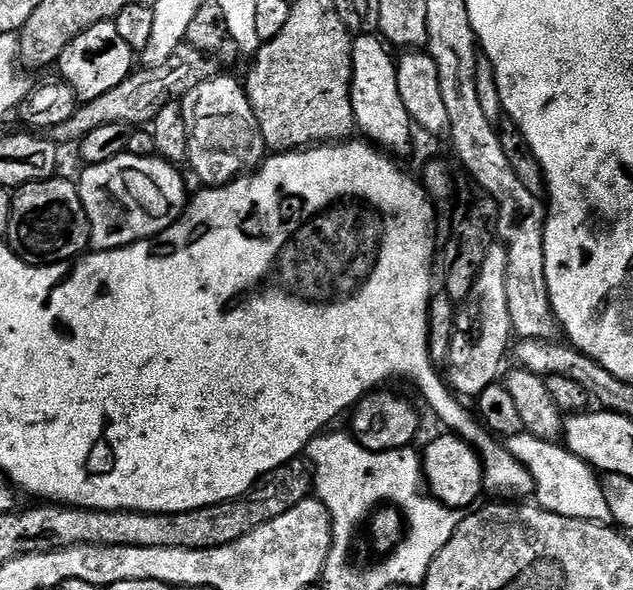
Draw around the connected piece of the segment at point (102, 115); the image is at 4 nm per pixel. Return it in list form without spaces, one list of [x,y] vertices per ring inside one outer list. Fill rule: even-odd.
[[[183,44],[180,48],[176,48],[176,52],[172,52],[172,56],[168,56],[166,63],[135,69],[120,84],[116,84],[116,88],[112,88],[112,92],[104,92],[104,96],[96,96],[96,100],[91,102],[82,102],[78,110],[72,114],[71,119],[66,120],[64,124],[56,124],[56,128],[52,128],[48,132],[48,137],[51,142],[65,148],[69,142],[71,144],[81,142],[84,136],[88,136],[88,132],[93,132],[104,124],[128,124],[132,128],[145,127],[156,116],[156,112],[160,112],[160,108],[164,108],[170,102],[178,102],[185,98],[188,92],[192,92],[197,86],[207,82],[209,78],[215,77],[216,70],[214,69],[216,69],[214,59],[208,57],[204,52],[200,52],[195,46]]]

